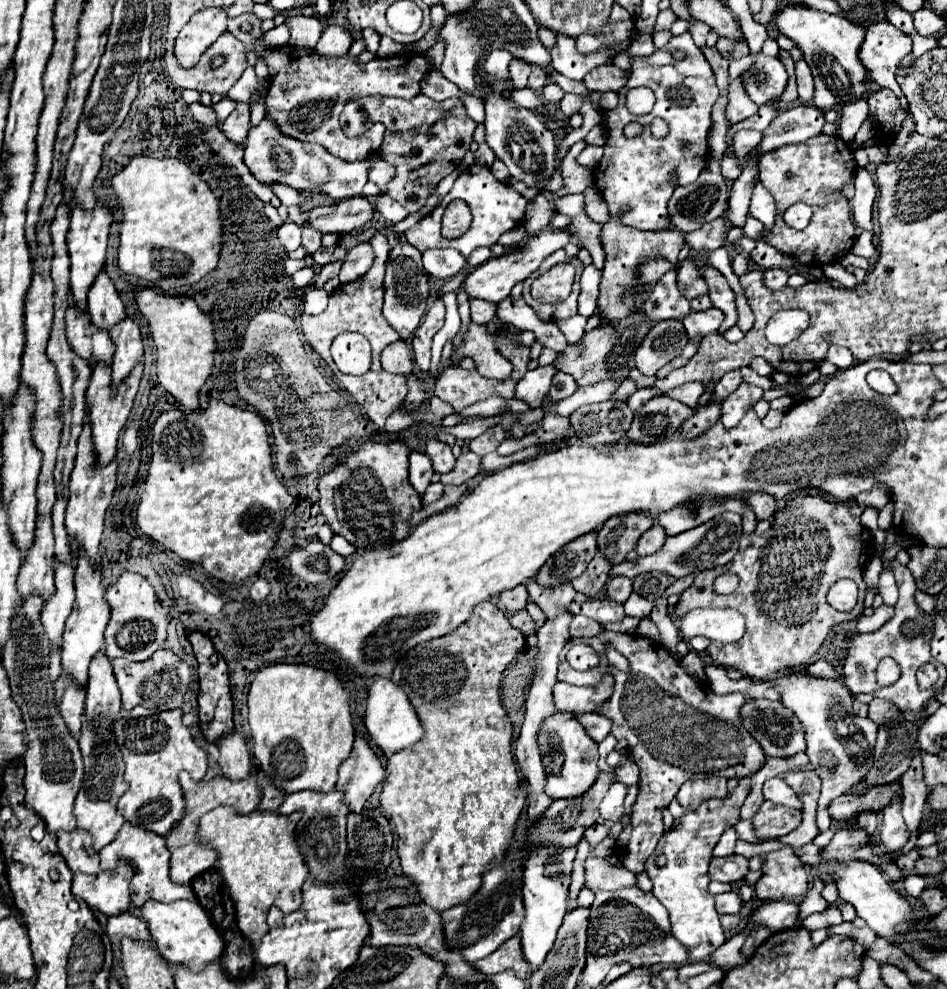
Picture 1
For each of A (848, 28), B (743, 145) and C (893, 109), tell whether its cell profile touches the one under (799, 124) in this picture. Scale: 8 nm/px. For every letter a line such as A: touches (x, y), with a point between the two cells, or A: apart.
A: touches (818, 109)
B: touches (759, 142)
C: apart

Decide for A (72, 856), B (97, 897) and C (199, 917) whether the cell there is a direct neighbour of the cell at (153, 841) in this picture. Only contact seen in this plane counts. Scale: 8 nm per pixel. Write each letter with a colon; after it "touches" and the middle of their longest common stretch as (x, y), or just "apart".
A: touches (99, 862)
B: touches (129, 882)
C: touches (166, 902)

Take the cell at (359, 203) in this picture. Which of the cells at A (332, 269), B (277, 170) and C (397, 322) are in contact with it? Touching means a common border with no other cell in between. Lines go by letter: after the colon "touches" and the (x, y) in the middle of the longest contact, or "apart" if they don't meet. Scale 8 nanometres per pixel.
A: apart
B: touches (347, 197)
C: apart

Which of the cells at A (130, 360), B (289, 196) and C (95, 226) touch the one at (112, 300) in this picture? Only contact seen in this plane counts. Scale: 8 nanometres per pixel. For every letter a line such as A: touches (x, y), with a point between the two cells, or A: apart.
A: touches (118, 324)
B: apart
C: touches (91, 288)

